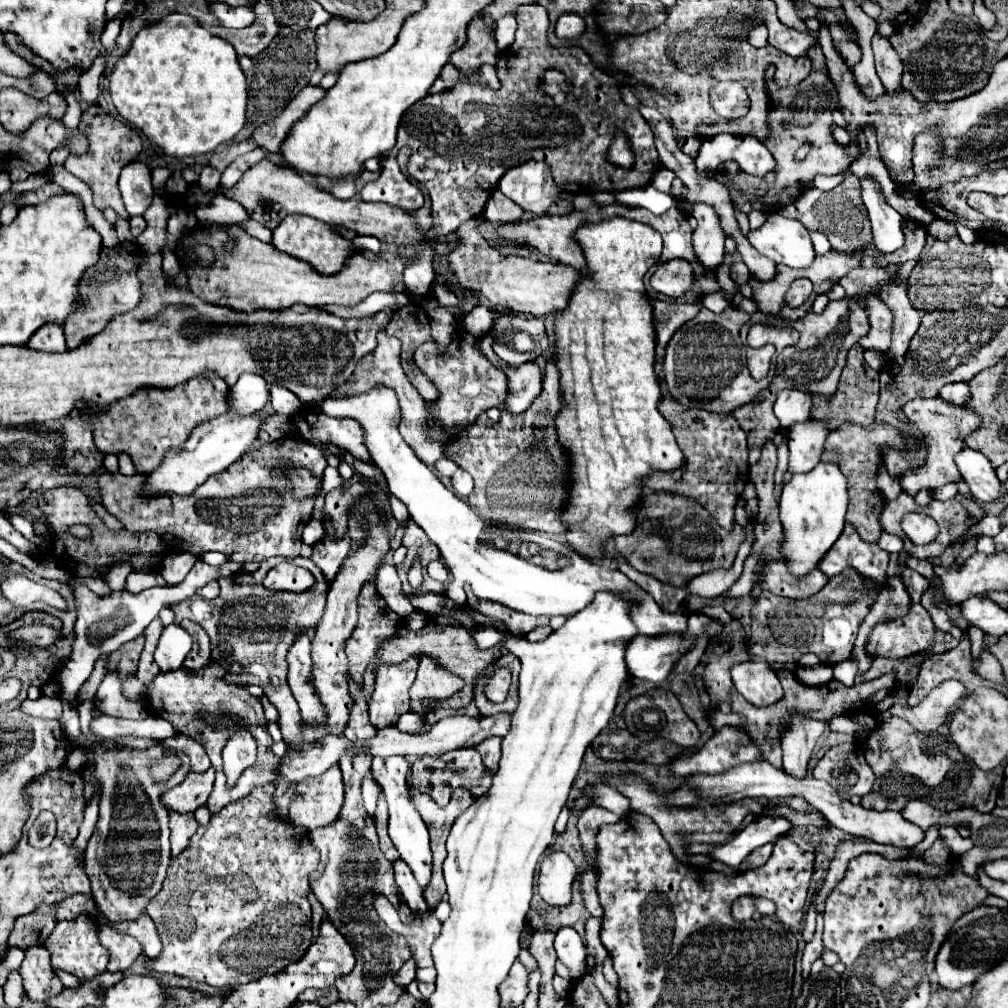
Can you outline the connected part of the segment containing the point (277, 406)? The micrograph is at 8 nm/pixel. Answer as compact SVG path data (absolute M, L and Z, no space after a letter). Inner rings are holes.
M274 385L270 389L270 403L276 413L286 415L286 417L292 417L302 411L302 401L288 389L282 389L280 385Z

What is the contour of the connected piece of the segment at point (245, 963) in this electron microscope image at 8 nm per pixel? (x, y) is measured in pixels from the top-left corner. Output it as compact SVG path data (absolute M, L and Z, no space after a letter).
M266 783L262 787L252 789L252 793L244 799L238 799L230 805L226 805L220 813L212 815L210 823L206 827L200 827L196 831L196 835L190 839L188 847L178 855L172 857L172 865L168 869L168 877L160 889L160 893L156 895L156 899L152 899L148 903L146 909L152 909L152 919L156 921L156 929L162 937L162 953L156 959L148 959L146 967L150 971L156 973L176 973L188 979L196 979L196 981L206 981L212 987L218 989L228 989L228 987L236 987L240 983L250 983L260 979L262 975L272 975L278 973L282 969L286 969L286 965L298 961L300 957L304 957L304 953L308 951L310 943L312 943L312 913L310 913L310 903L308 903L308 877L310 873L316 869L320 853L318 849L310 843L308 831L302 827L296 827L292 823L280 823L276 817L276 805L274 805L274 783Z

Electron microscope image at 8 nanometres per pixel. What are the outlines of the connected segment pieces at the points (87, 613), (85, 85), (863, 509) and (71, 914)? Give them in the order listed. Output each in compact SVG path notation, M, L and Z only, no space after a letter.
M196 561L194 569L186 575L186 579L174 587L156 586L142 593L128 593L124 591L112 591L104 597L92 593L90 589L86 589L84 585L76 583L74 579L68 581L68 585L74 589L74 597L78 603L78 621L74 625L74 641L72 641L72 653L70 657L64 661L64 665L60 665L60 675L58 675L58 683L62 689L62 731L66 733L68 741L74 745L82 745L84 737L80 731L80 721L78 721L78 711L76 711L76 703L78 703L78 691L82 687L82 683L90 677L90 673L94 671L94 663L98 661L98 657L102 655L110 655L116 649L120 649L124 643L136 639L140 633L144 633L144 629L150 625L152 619L156 619L160 613L160 609L174 605L174 601L182 601L186 597L192 597L200 587L204 587L210 581L216 581L220 577L228 577L234 573L254 573L258 571L260 563L256 561L248 561L248 563L236 563L236 561L226 561L222 565L206 565L204 561Z
M98 57L98 61L92 65L92 69L88 69L80 75L78 93L86 105L96 105L96 101L98 101L98 93L100 93L98 83L100 83L100 75L104 71L104 61L106 61L106 57Z
M842 425L842 429L836 429L826 437L824 453L820 455L820 461L830 461L840 467L844 477L848 479L848 511L846 511L846 521L852 523L858 529L858 535L866 539L868 543L876 543L882 531L882 525L878 521L882 513L884 499L878 493L876 487L876 471L882 461L882 451L884 447L894 447L894 449L906 449L908 441L902 433L892 429L890 425L868 425L868 427L858 427L858 425Z
M72 895L72 897L66 897L62 903L58 903L58 905L52 905L52 919L48 921L48 923L36 923L38 927L34 927L38 933L48 933L48 931L52 931L52 923L54 921L60 921L60 919L74 919L78 913L90 913L92 917L96 917L96 913L94 913L94 909L96 909L96 905L94 905L94 901L90 901L88 897L82 897L82 895Z

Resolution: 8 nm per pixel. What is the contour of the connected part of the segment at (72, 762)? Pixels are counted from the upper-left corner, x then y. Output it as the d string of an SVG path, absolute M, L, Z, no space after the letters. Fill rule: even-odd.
M78 747L78 749L74 749L74 751L70 751L70 753L68 753L68 759L66 759L66 767L68 767L70 771L80 771L80 769L84 767L84 763L86 763L84 747Z

